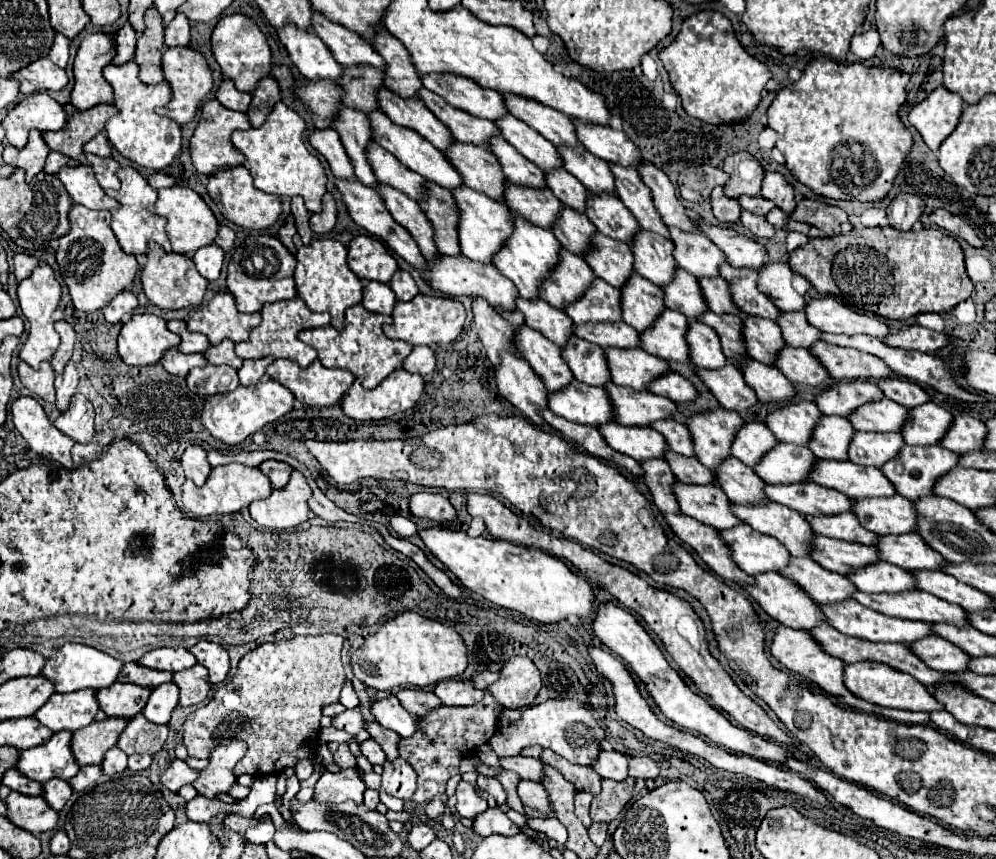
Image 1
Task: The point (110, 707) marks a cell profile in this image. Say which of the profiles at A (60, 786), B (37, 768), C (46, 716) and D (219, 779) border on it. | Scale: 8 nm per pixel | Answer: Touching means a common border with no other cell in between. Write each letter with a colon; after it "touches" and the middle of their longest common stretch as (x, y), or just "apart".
A: apart
B: apart
C: touches (97, 700)
D: apart

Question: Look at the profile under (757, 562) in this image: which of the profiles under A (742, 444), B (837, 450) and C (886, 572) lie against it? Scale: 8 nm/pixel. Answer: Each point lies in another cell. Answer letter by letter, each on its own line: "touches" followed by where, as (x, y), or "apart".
A: apart
B: apart
C: apart

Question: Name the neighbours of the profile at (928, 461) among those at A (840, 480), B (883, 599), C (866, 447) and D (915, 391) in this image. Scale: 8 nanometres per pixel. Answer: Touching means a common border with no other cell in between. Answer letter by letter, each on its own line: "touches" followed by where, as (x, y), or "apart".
A: touches (887, 480)
B: apart
C: touches (891, 458)
D: apart

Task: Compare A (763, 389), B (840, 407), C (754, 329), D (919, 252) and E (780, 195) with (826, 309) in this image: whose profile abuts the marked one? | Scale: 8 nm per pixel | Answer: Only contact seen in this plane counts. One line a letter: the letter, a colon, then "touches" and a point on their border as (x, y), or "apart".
A: apart
B: apart
C: apart
D: touches (838, 300)
E: apart

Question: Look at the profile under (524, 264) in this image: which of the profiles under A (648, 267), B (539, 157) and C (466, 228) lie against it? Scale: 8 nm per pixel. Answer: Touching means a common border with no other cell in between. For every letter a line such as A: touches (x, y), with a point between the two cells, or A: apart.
A: apart
B: apart
C: touches (506, 238)

